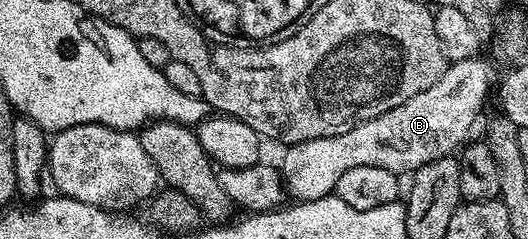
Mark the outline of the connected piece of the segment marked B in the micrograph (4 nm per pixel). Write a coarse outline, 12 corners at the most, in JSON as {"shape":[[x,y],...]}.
{"shape":[[483,58],[332,138],[291,144],[295,201],[355,166],[412,174],[454,156],[491,95]]}

